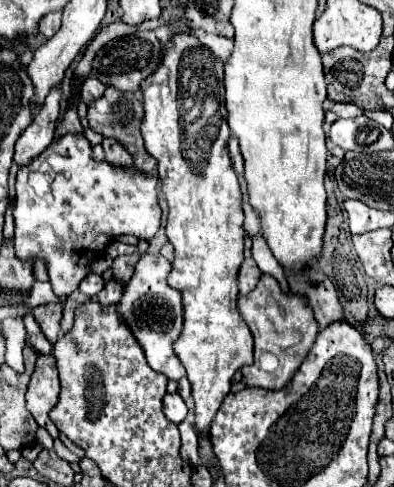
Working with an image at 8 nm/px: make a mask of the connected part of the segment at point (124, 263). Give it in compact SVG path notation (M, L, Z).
M139 253L117 257L117 259L113 261L113 267L111 267L113 279L119 279L119 283L125 285L125 283L131 279L131 275L133 275L133 265L137 263L137 259L139 259Z

